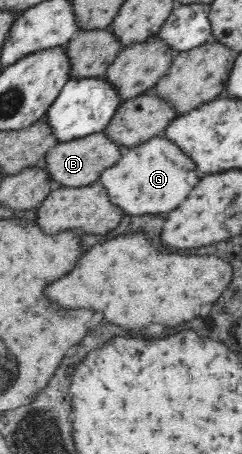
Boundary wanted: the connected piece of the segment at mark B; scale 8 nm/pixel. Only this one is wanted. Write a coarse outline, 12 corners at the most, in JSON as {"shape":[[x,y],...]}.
{"shape":[[105,133],[59,142],[42,163],[55,186],[95,183],[121,159]]}

